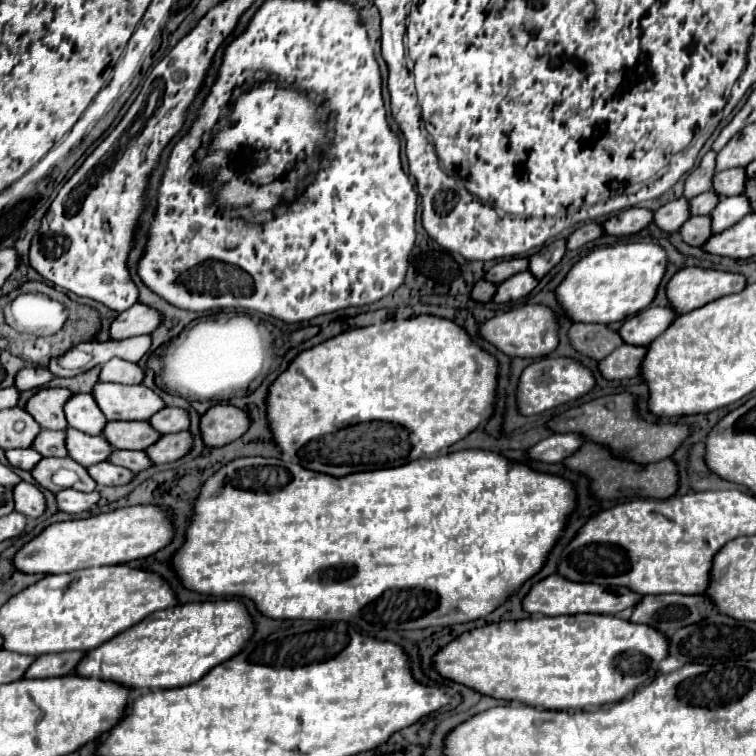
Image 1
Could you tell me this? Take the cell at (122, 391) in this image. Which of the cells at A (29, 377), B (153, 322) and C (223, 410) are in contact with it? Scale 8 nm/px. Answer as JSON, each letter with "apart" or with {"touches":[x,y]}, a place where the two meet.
{"A":"apart","B":"apart","C":"apart"}

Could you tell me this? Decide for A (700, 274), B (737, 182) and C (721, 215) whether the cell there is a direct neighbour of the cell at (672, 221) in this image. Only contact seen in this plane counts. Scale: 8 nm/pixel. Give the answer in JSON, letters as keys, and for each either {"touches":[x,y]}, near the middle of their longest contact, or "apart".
{"A":"apart","B":"apart","C":"apart"}

